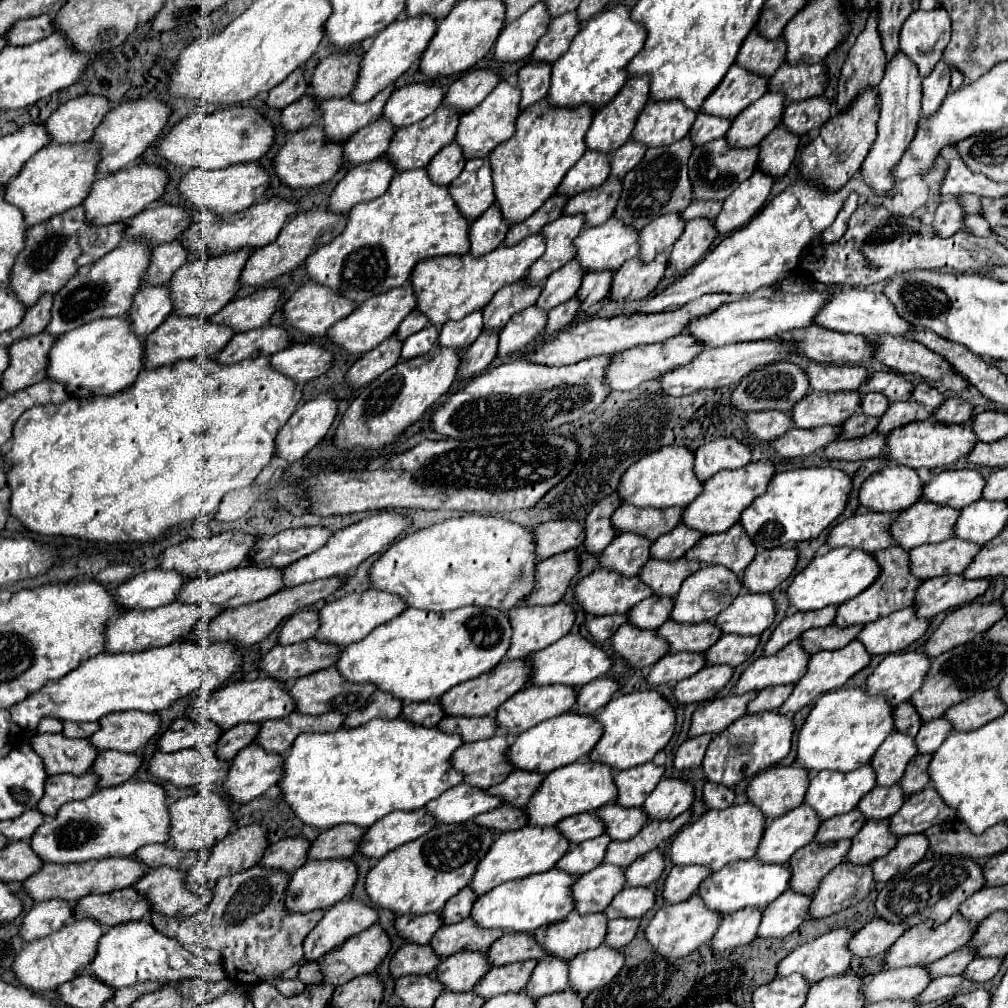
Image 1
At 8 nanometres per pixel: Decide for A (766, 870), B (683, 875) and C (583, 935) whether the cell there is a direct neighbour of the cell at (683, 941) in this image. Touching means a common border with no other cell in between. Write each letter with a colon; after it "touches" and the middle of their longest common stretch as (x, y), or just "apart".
A: touches (707, 906)
B: touches (681, 901)
C: apart

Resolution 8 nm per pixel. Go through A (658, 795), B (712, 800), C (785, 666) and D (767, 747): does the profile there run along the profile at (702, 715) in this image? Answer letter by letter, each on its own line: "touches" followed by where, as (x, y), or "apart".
A: apart
B: apart
C: touches (745, 692)
D: touches (729, 725)

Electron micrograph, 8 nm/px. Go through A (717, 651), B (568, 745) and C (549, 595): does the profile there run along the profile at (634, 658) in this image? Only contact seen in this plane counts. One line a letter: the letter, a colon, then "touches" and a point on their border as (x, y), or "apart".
A: apart
B: apart
C: apart

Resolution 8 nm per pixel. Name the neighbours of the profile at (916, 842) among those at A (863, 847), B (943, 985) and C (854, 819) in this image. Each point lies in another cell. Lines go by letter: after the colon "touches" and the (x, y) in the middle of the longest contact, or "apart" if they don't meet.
A: touches (886, 853)
B: apart
C: apart

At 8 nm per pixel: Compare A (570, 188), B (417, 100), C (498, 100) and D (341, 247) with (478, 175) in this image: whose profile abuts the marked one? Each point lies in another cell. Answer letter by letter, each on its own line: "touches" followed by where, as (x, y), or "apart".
A: apart
B: apart
C: touches (476, 157)
D: touches (457, 206)

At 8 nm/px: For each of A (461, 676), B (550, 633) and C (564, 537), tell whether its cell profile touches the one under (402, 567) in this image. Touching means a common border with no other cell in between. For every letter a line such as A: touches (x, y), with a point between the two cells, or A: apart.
A: touches (457, 607)
B: touches (515, 606)
C: touches (534, 546)

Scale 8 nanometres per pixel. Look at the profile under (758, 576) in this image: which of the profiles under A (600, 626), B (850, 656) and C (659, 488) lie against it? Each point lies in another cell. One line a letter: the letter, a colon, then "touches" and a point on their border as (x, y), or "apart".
A: apart
B: apart
C: apart

